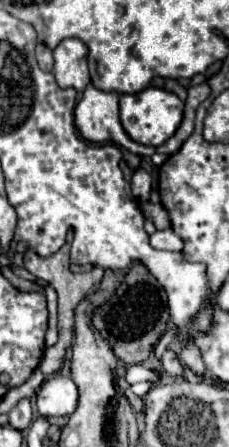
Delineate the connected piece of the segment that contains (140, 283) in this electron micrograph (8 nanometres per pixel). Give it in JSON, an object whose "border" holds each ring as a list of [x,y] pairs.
{"border":[[[133,264],[129,274],[119,282],[115,294],[105,300],[101,306],[95,308],[91,324],[93,328],[109,342],[113,354],[127,366],[141,364],[153,352],[155,344],[159,342],[161,334],[167,328],[169,320],[169,306],[167,294],[161,284],[147,272],[143,264]]]}

